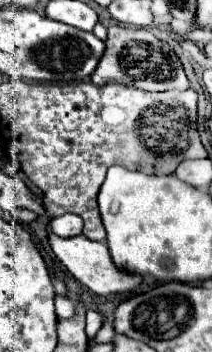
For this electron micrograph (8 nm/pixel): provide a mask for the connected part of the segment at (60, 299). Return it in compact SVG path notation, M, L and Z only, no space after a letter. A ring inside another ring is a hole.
M56 295L54 305L56 305L56 315L58 315L60 319L70 319L70 317L74 315L74 303L72 303L68 297Z

